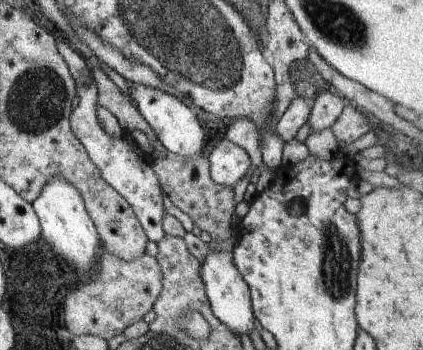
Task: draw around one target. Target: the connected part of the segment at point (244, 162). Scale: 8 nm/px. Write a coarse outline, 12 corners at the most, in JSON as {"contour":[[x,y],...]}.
{"contour":[[223,139],[208,158],[211,180],[234,186],[252,167],[249,155]]}

